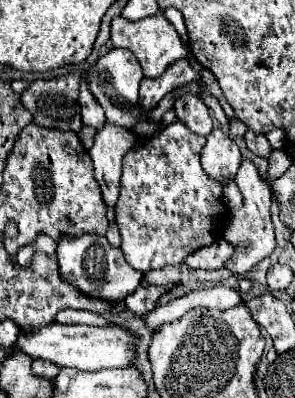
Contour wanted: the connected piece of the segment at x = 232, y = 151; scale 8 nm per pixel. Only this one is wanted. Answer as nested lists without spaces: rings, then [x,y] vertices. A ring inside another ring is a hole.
[[[214,128],[202,148],[202,168],[224,184],[226,178],[236,176],[240,166],[240,150],[236,142],[222,130]]]

